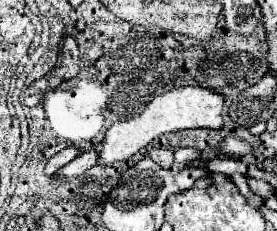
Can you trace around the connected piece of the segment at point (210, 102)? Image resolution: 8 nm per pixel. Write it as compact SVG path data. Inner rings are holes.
M180 87L180 89L170 89L168 93L156 97L156 101L148 103L148 109L144 109L142 115L126 121L114 123L102 145L100 145L100 165L108 165L114 161L128 161L136 151L146 147L152 139L180 131L180 129L198 129L198 127L208 127L208 129L220 129L224 119L222 119L222 107L224 107L224 97L218 91L206 89L206 87Z

